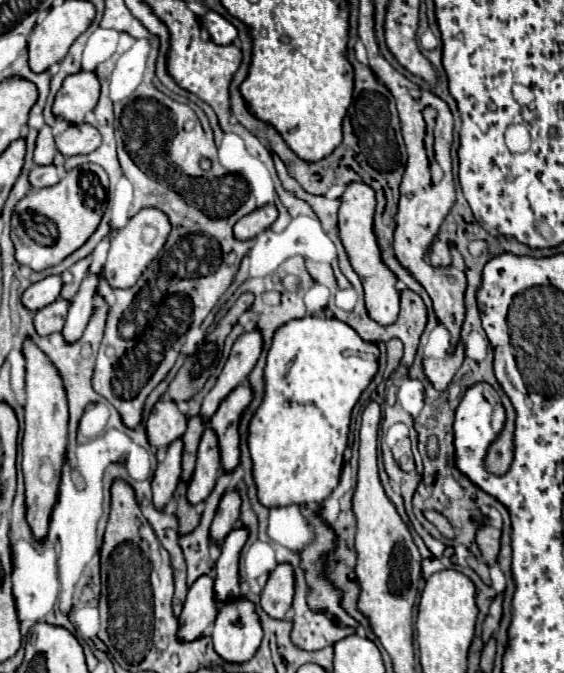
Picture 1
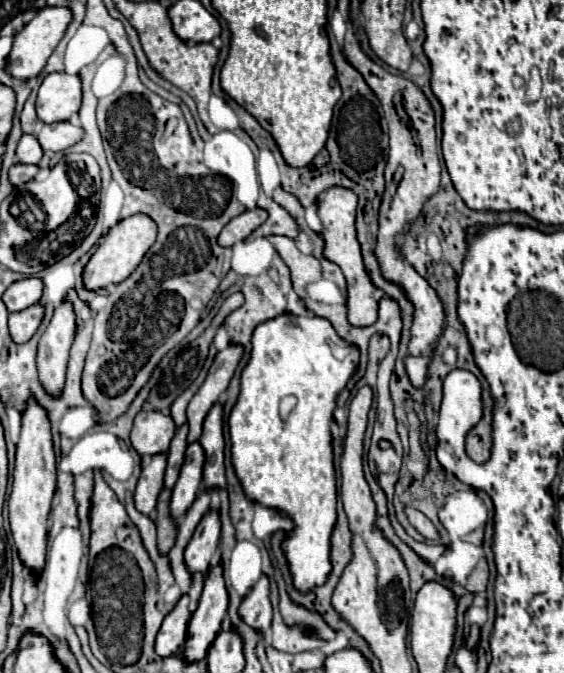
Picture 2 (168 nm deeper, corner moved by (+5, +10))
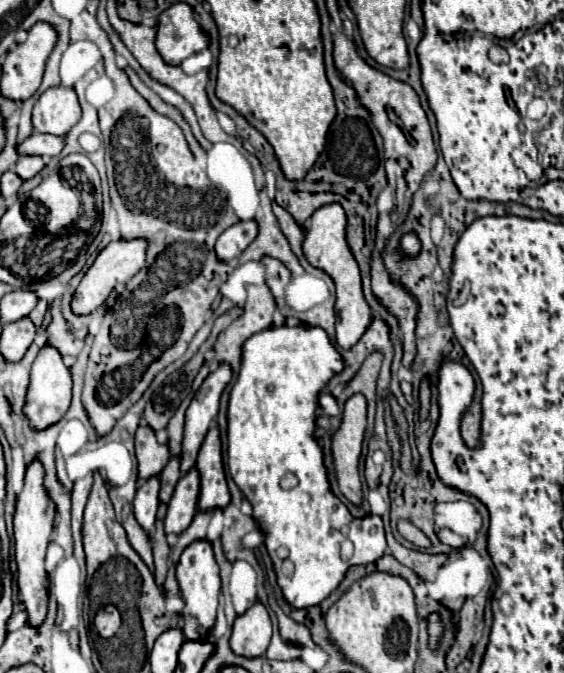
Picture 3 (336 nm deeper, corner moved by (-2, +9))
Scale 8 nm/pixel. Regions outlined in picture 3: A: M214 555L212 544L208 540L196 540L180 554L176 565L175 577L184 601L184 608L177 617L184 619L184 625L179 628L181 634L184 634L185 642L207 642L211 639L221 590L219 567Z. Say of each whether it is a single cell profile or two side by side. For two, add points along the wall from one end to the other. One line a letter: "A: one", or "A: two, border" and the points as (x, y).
A: one

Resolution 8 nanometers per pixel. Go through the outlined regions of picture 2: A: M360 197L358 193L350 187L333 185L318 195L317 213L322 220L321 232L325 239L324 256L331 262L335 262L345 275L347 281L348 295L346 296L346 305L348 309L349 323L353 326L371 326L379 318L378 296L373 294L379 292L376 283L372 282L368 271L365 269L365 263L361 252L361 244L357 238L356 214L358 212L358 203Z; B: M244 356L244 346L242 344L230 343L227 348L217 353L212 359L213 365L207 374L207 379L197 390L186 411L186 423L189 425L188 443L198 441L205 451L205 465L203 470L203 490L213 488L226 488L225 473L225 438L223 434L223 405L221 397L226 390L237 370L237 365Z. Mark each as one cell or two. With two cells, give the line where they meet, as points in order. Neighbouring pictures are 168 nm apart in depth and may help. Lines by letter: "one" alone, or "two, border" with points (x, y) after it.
A: one
B: two, border (220, 402), (216, 402), (206, 413), (198, 440)

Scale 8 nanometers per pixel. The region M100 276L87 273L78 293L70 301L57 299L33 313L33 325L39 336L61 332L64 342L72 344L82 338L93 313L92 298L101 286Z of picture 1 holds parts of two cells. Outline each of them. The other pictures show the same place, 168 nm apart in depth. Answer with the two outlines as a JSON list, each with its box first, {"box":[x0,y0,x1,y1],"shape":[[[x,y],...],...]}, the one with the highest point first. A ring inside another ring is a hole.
[{"box":[61,273,101,344],"shape":[[[87,273],[80,284],[78,293],[69,301],[68,313],[61,334],[64,342],[72,344],[82,338],[93,313],[92,298],[97,287],[101,286],[100,276]]]},{"box":[33,299,69,336],"shape":[[[57,299],[33,313],[33,325],[39,336],[61,332],[68,313],[69,301]]]}]

